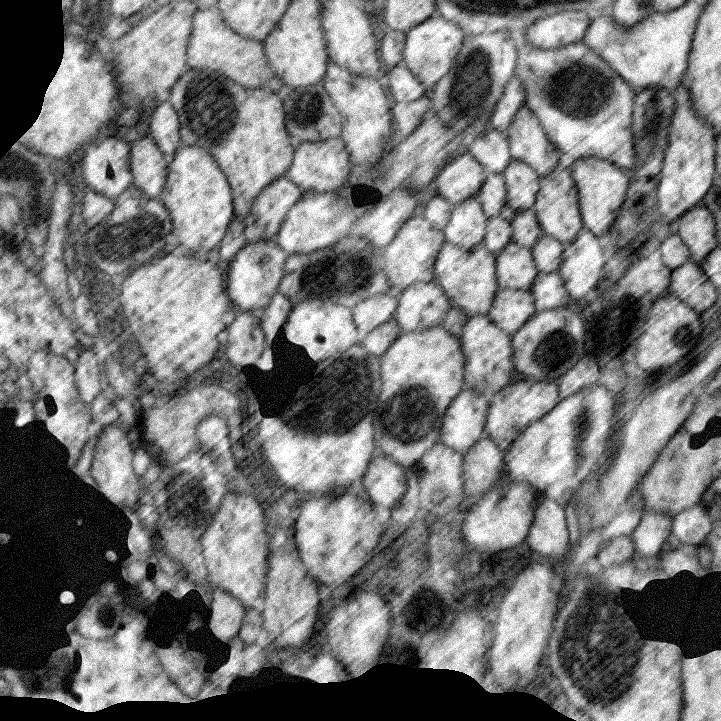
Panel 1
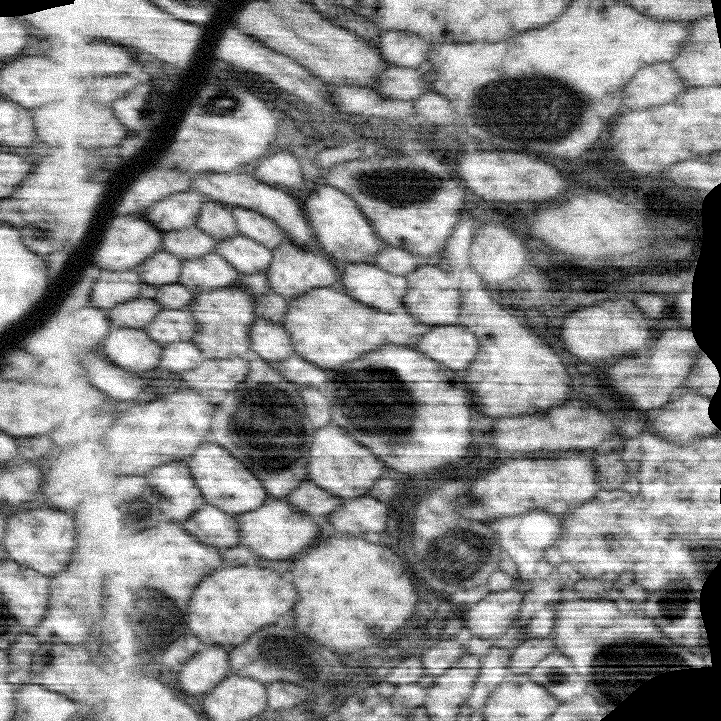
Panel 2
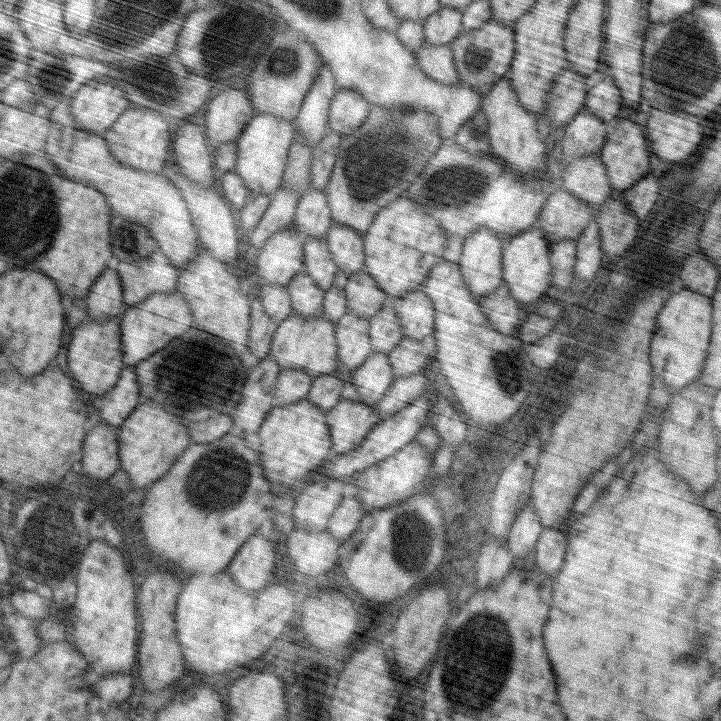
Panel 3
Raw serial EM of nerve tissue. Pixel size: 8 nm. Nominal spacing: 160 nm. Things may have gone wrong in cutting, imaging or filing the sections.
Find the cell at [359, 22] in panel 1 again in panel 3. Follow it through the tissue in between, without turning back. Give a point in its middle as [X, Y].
[210, 216]

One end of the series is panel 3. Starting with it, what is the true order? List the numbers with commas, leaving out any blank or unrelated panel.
3, 2, 1

